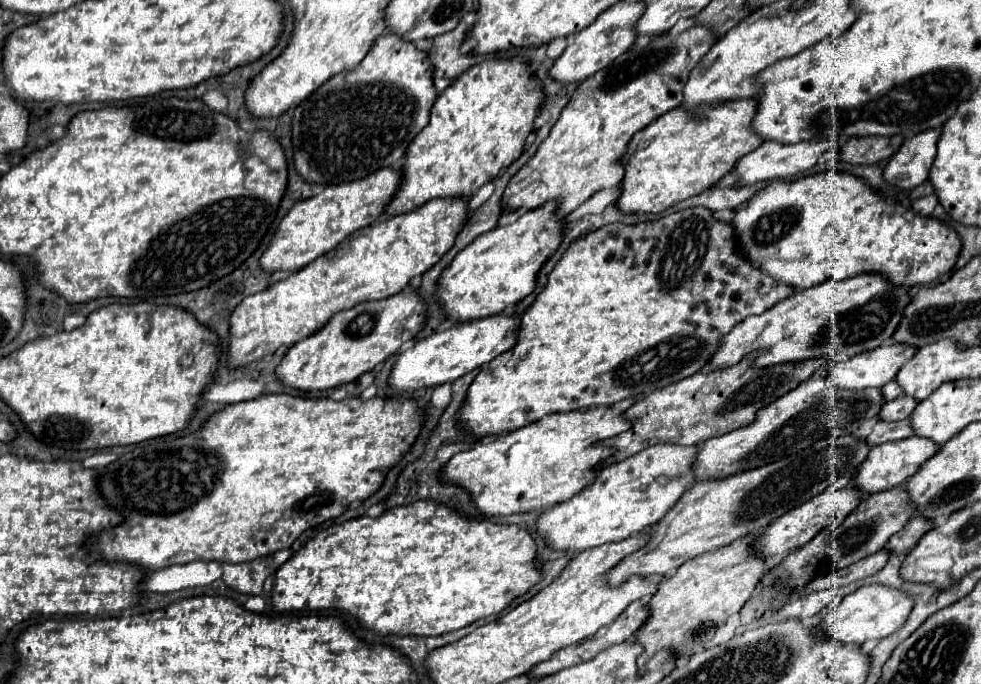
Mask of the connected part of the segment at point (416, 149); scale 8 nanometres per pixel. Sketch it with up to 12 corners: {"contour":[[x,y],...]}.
{"contour":[[523,59],[439,93],[385,215],[465,199],[523,151],[543,99]]}

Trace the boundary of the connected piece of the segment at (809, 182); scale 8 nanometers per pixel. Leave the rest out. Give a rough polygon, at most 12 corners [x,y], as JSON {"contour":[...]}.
{"contour":[[835,169],[735,211],[739,253],[793,289],[915,289],[959,237]]}

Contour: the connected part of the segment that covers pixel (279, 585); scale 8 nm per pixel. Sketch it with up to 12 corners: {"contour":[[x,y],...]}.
{"contour":[[433,501],[331,525],[275,613],[443,635],[539,581],[517,525]]}

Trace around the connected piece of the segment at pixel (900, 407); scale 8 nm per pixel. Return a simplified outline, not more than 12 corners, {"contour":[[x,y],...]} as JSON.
{"contour":[[901,395],[885,403],[879,411],[881,421],[903,421],[917,401]]}

